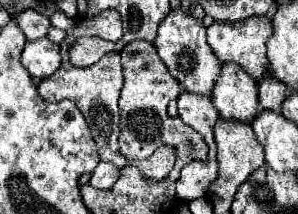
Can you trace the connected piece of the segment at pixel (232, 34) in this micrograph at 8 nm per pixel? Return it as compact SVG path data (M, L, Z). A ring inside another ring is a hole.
M250 17L246 21L214 21L208 27L208 45L212 47L214 55L220 61L234 61L238 63L250 77L260 81L268 71L266 59L266 39L272 35L272 25L268 17Z

